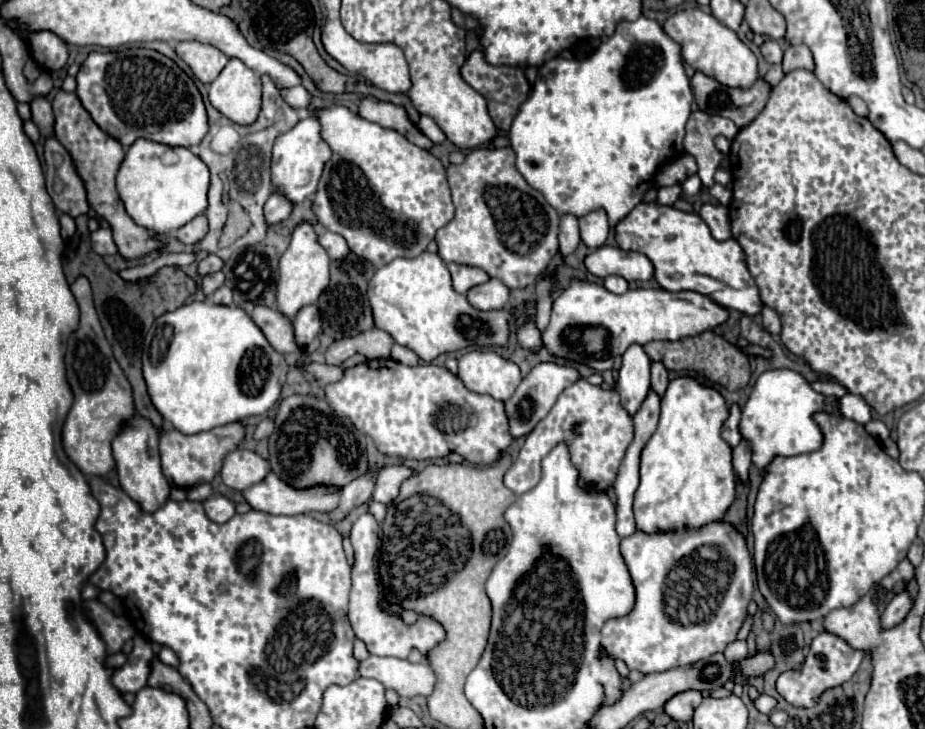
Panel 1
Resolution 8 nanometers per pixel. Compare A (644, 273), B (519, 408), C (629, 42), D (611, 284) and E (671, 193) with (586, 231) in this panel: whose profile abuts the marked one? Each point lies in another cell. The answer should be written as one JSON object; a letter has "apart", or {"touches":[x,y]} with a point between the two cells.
{"A":{"touches":[600,246]},"B":"apart","C":{"touches":[603,210]},"D":"apart","E":"apart"}

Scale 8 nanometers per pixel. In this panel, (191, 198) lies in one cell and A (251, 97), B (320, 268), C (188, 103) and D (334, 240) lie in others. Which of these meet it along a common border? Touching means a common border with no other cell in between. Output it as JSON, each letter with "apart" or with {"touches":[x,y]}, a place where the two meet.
{"A":"apart","B":"apart","C":{"touches":[160,142]},"D":"apart"}

